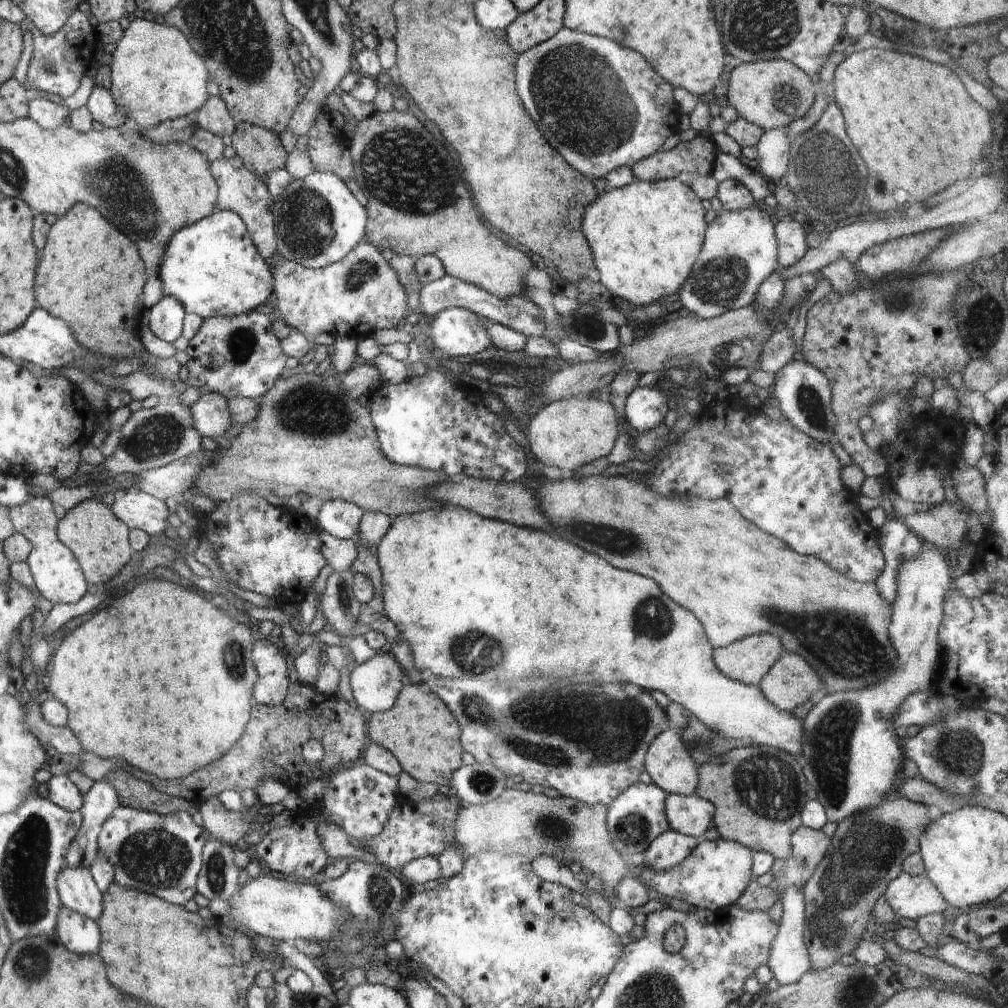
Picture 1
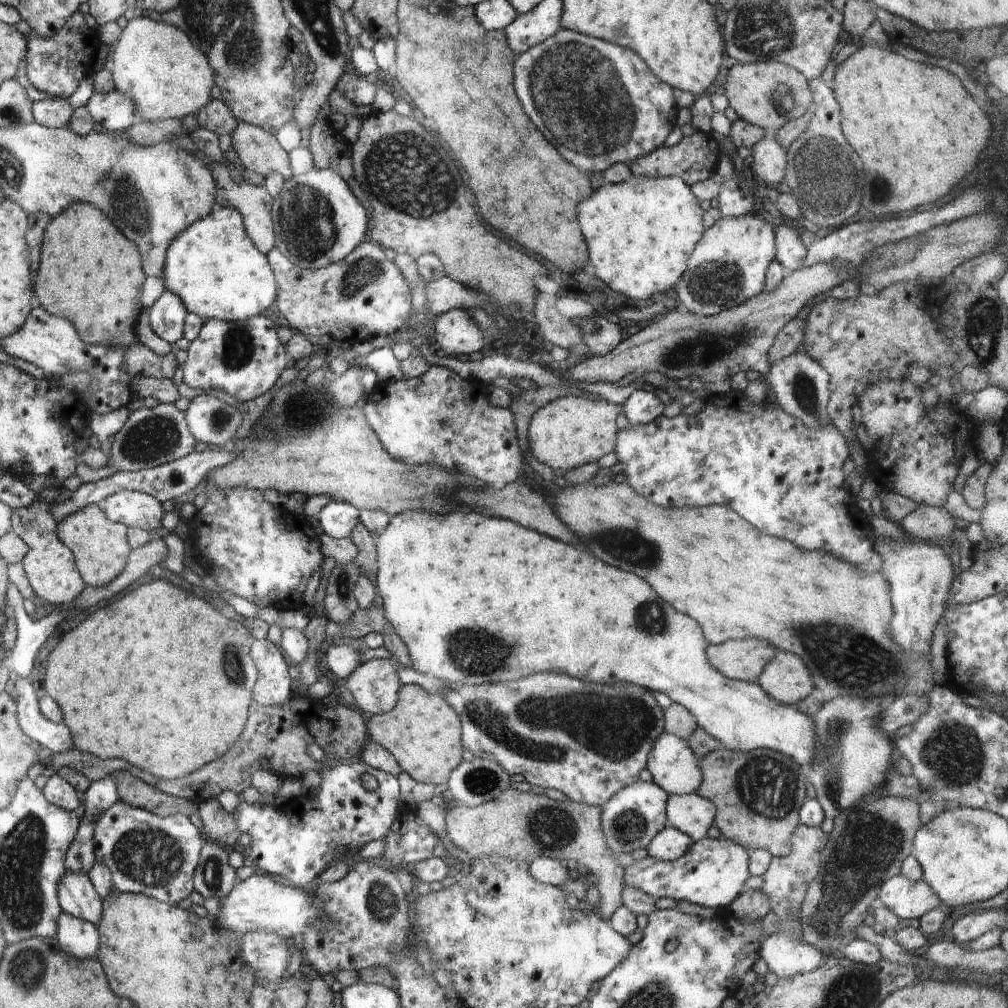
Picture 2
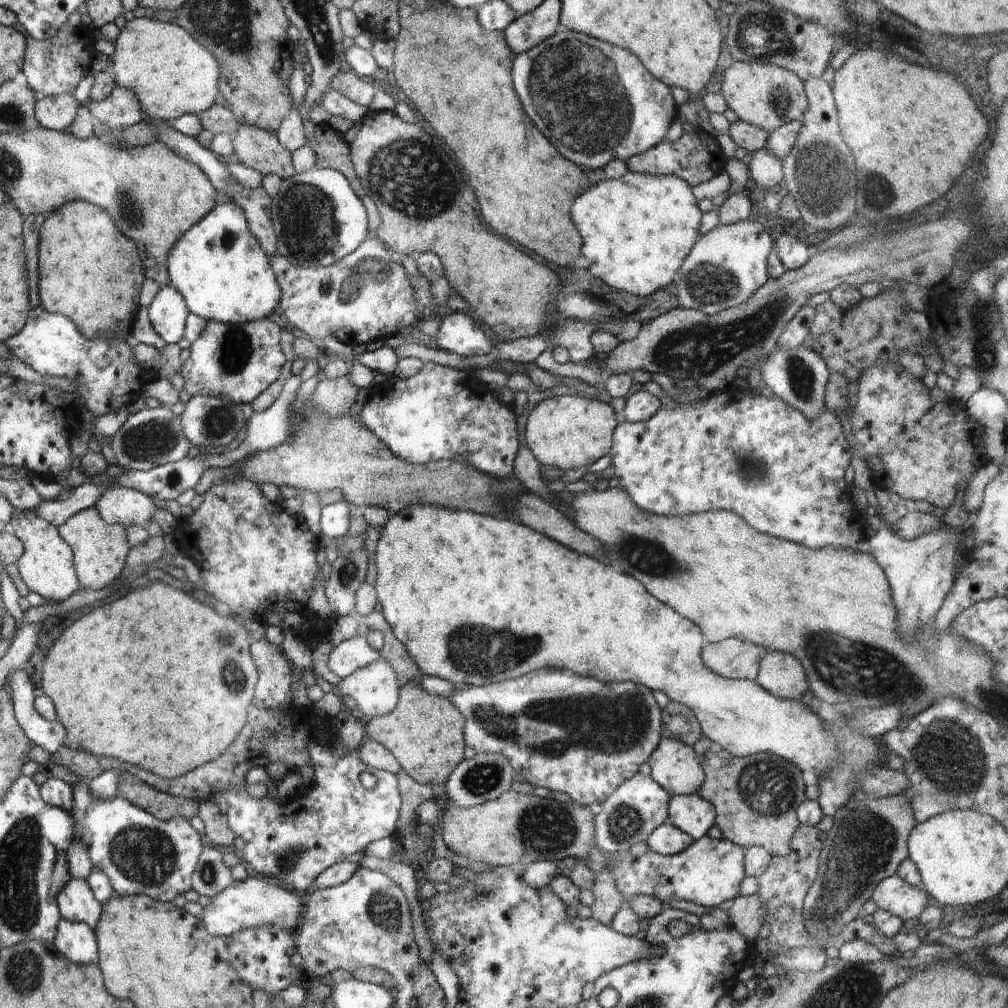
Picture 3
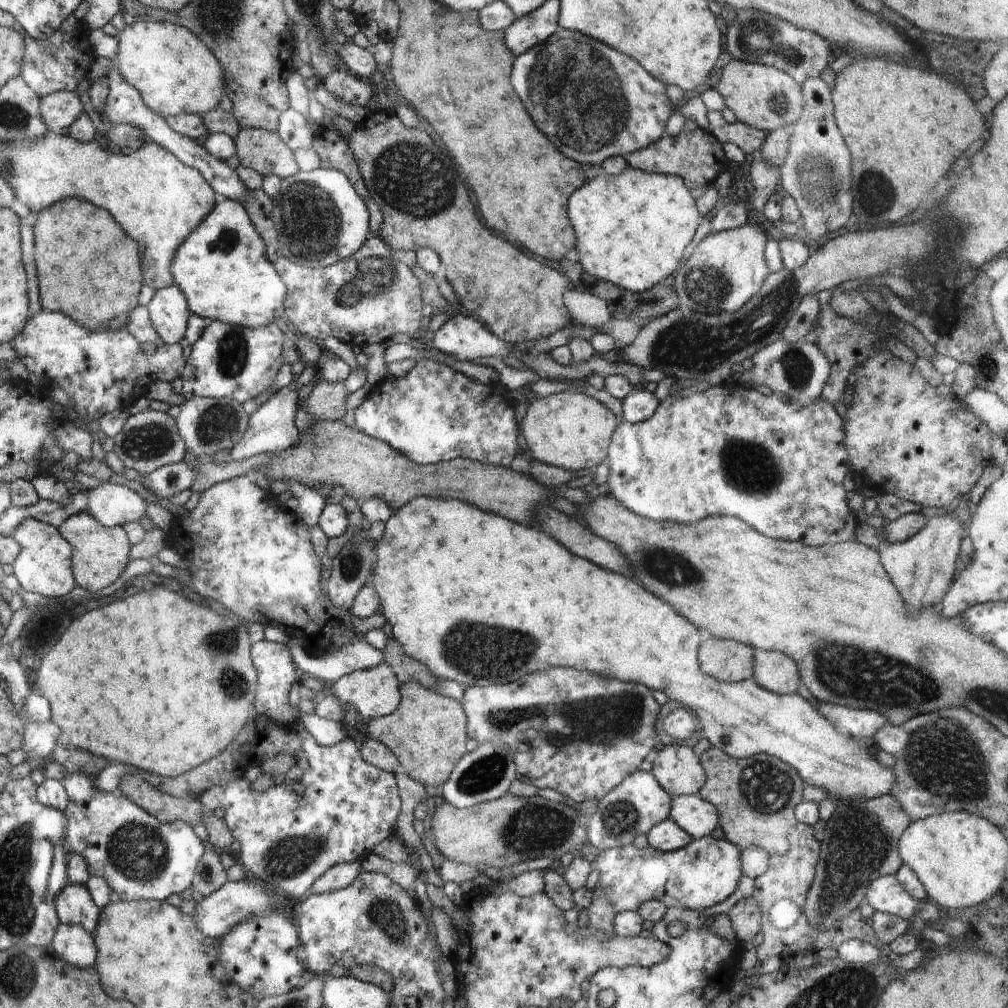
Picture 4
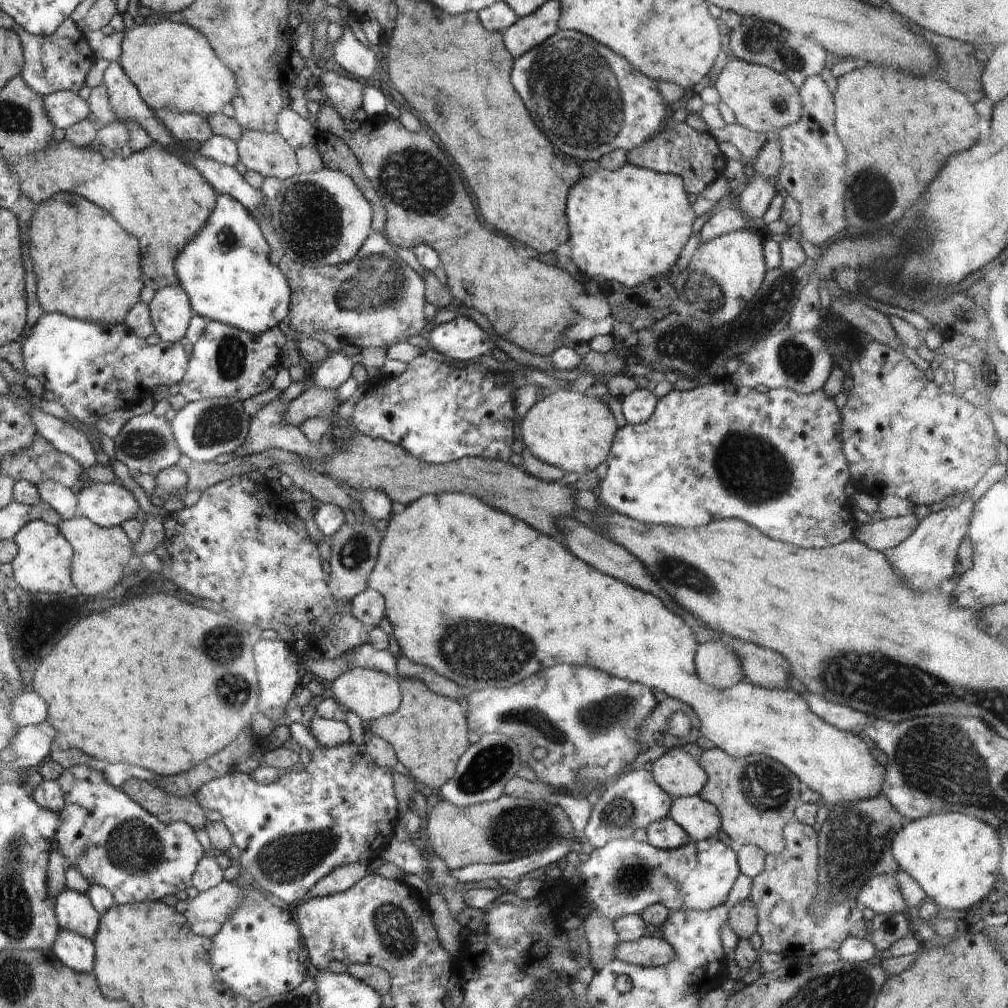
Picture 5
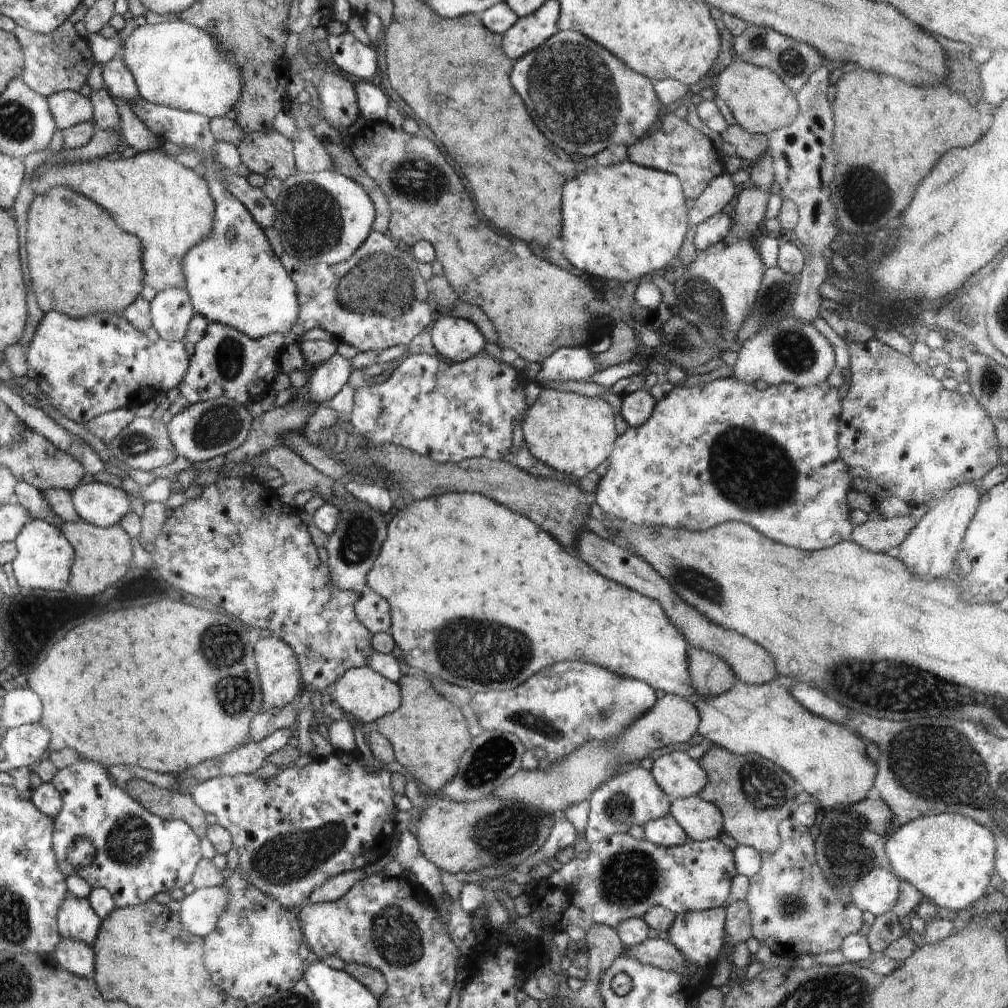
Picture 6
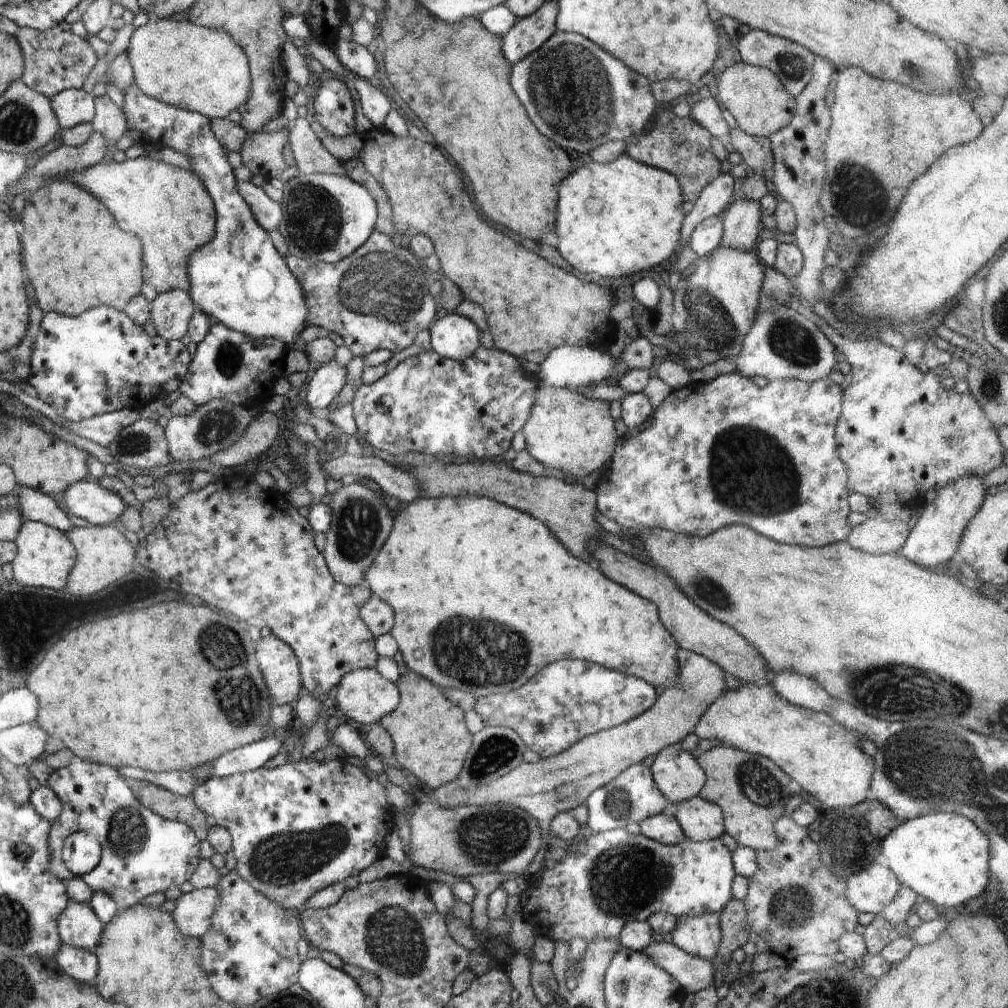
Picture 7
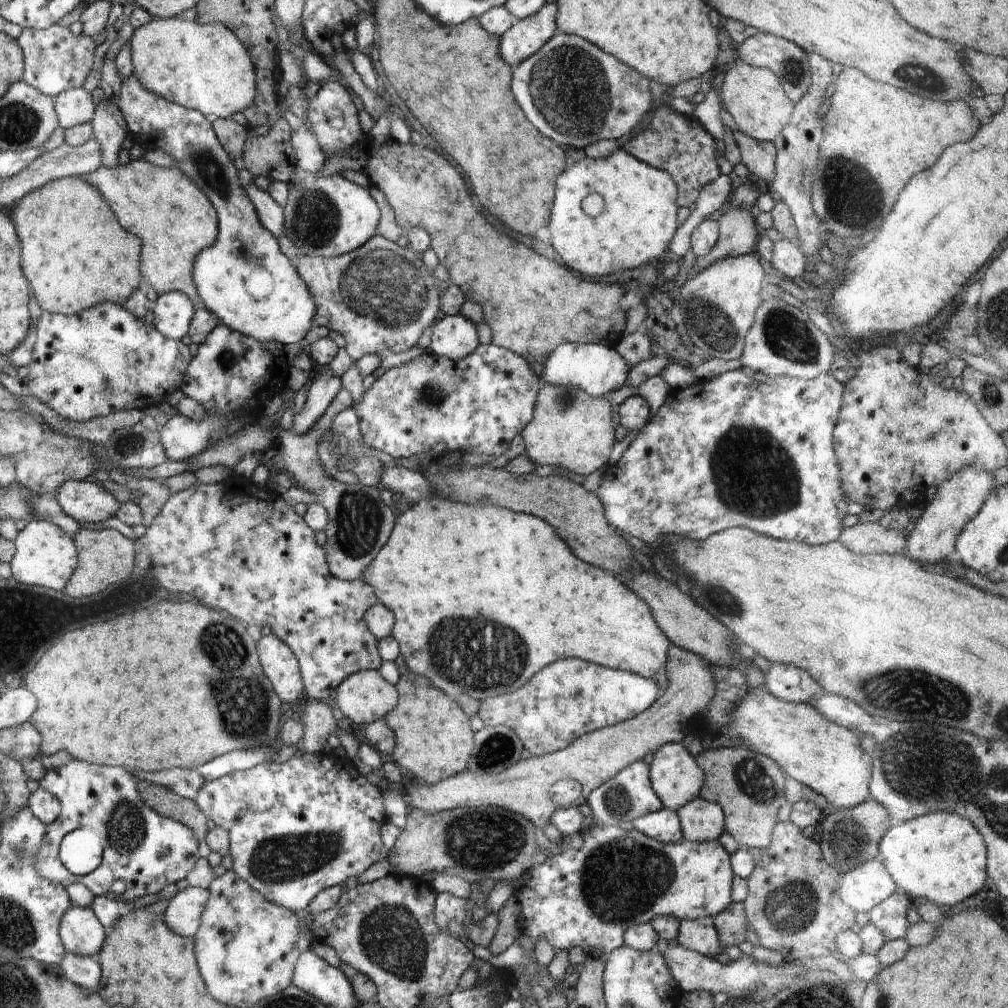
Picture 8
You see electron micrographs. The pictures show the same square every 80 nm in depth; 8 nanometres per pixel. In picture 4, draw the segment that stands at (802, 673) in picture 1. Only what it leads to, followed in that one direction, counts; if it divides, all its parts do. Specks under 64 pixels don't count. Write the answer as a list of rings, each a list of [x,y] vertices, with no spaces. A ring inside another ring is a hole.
[[[754,649],[753,680],[762,688],[779,695],[798,694],[801,681],[794,659],[778,651]]]

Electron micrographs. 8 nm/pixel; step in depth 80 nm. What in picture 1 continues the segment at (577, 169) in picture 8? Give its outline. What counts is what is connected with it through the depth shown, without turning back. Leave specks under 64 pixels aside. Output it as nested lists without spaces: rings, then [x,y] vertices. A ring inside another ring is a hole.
[[[680,179],[640,181],[611,189],[585,208],[582,228],[600,280],[614,296],[638,307],[673,299],[686,282],[707,227],[705,210],[694,191]]]

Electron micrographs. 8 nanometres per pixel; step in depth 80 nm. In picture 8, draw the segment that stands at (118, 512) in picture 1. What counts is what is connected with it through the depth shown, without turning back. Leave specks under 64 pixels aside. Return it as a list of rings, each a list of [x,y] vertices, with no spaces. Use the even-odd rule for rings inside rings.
[[[63,482],[54,495],[62,510],[78,522],[96,524],[115,516],[121,502],[94,482]]]

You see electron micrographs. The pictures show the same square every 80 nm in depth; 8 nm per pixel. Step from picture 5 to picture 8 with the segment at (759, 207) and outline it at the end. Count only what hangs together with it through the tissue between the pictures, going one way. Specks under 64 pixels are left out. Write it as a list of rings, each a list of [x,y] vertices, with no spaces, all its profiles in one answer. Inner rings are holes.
[[[740,207],[724,209],[717,216],[719,239],[706,256],[700,256],[697,259],[693,273],[707,267],[714,261],[755,252],[759,236],[755,214],[755,208],[751,210]]]

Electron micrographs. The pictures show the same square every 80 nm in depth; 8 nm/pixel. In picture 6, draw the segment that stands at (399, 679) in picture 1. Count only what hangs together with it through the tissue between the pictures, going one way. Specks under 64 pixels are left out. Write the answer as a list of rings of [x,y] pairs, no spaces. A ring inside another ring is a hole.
[[[368,666],[352,667],[337,678],[330,689],[336,704],[350,717],[360,722],[375,722],[401,705],[401,690],[398,683],[390,682]]]

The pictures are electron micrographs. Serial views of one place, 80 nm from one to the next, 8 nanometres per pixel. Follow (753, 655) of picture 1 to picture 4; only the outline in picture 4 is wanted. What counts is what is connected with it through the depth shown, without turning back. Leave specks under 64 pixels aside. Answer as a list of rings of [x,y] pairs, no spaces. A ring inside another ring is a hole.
[[[732,639],[704,640],[699,646],[702,672],[716,680],[735,683],[753,679],[753,647]]]

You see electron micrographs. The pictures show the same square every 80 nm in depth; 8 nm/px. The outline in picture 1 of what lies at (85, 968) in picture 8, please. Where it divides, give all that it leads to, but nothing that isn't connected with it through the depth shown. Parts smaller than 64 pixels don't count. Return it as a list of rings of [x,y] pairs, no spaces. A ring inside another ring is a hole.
[[[62,906],[57,916],[55,939],[66,948],[78,954],[96,954],[100,944],[99,926],[97,921],[82,916],[79,912]]]

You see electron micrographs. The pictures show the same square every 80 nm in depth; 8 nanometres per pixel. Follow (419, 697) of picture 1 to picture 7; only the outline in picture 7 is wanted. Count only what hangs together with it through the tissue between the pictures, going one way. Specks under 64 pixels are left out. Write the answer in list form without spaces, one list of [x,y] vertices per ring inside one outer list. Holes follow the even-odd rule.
[[[417,672],[400,675],[396,684],[399,705],[379,723],[392,737],[398,764],[433,790],[456,781],[473,741],[473,734],[466,728],[465,712],[448,702],[442,688]]]

